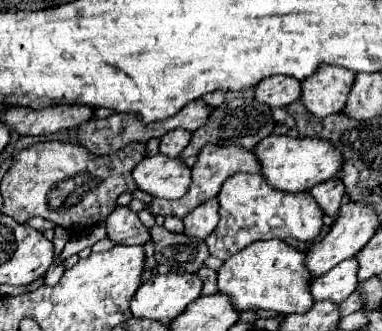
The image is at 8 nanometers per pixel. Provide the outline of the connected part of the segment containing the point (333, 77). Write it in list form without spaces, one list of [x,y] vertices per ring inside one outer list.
[[[325,64],[315,72],[315,76],[301,82],[303,86],[301,98],[311,114],[325,118],[345,108],[347,94],[353,82],[355,82],[355,72],[341,66]]]

